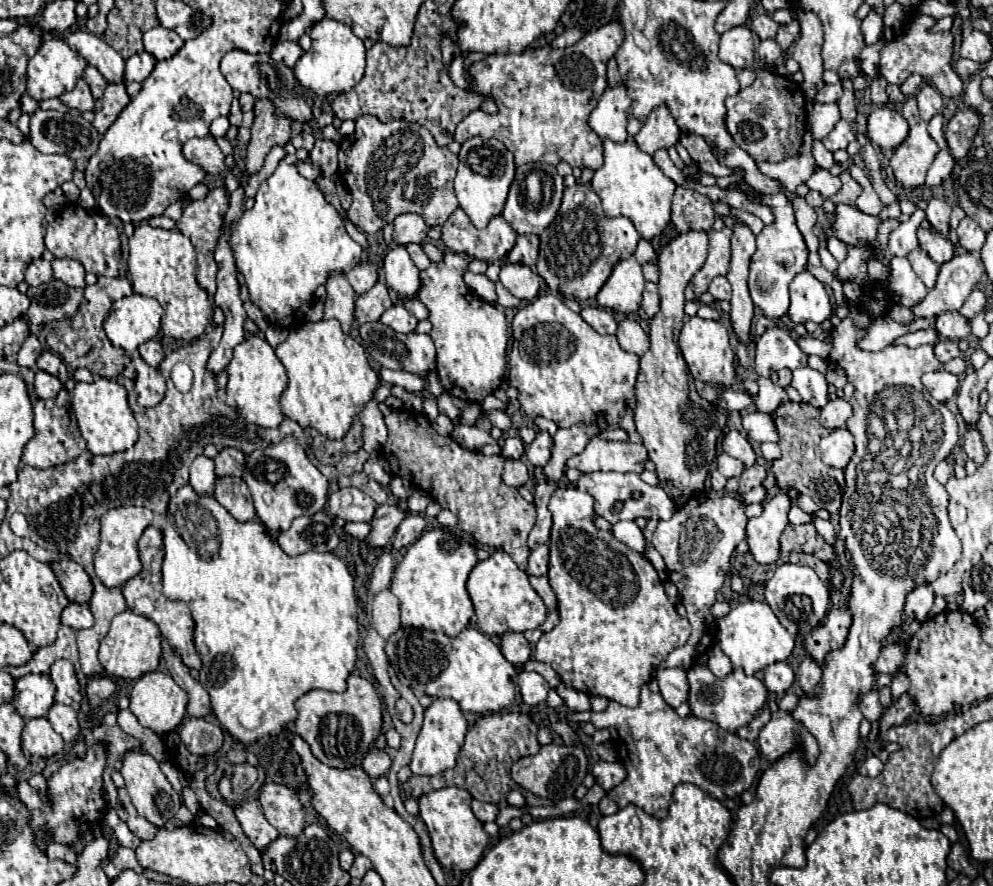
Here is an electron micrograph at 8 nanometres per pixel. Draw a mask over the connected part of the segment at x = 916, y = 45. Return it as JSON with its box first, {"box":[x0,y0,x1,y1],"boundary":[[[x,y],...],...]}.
{"box":[879,14,963,98],"boundary":[[[915,14],[911,22],[907,22],[907,32],[891,40],[889,44],[883,46],[881,50],[881,64],[879,72],[889,84],[903,84],[907,76],[911,74],[921,74],[927,78],[945,98],[959,98],[963,92],[963,82],[951,68],[951,54],[953,54],[953,34],[951,32],[927,32],[935,24],[933,18]]]}

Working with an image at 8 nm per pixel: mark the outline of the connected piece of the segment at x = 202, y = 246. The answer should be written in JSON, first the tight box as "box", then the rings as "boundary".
{"box":[177,188,229,296],"boundary":[[[213,188],[209,190],[209,194],[203,198],[203,200],[193,200],[181,214],[181,218],[177,220],[177,230],[187,236],[191,240],[191,244],[195,246],[195,252],[197,252],[197,282],[203,290],[207,290],[209,296],[213,296],[217,289],[216,274],[217,264],[213,260],[213,250],[215,250],[215,244],[217,244],[217,238],[219,238],[219,232],[221,232],[221,224],[223,224],[223,214],[227,210],[227,204],[229,204],[229,198],[225,194],[223,188]]]}

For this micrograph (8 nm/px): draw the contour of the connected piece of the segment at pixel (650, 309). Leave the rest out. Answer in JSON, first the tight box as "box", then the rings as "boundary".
{"box":[643,282,659,318],"boundary":[[[645,282],[643,310],[645,310],[647,318],[651,318],[653,314],[657,314],[657,310],[659,310],[659,292],[657,292],[657,284],[653,284],[653,282]]]}

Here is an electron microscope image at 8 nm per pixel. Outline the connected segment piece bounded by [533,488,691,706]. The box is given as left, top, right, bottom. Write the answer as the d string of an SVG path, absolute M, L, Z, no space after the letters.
M577 488L555 490L551 496L549 512L553 514L553 530L549 540L549 582L559 606L559 624L551 632L545 632L533 646L533 658L549 664L565 686L589 696L605 696L623 706L637 706L639 688L651 680L653 666L657 666L665 654L687 642L691 626L675 612L657 570L645 554L633 552L619 544L611 532L603 532L595 526L593 504L593 496Z

